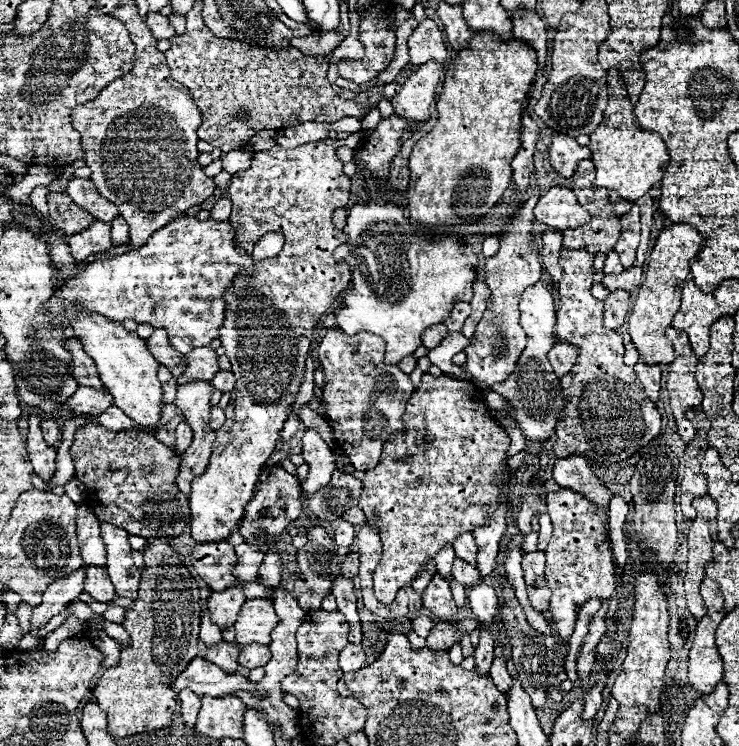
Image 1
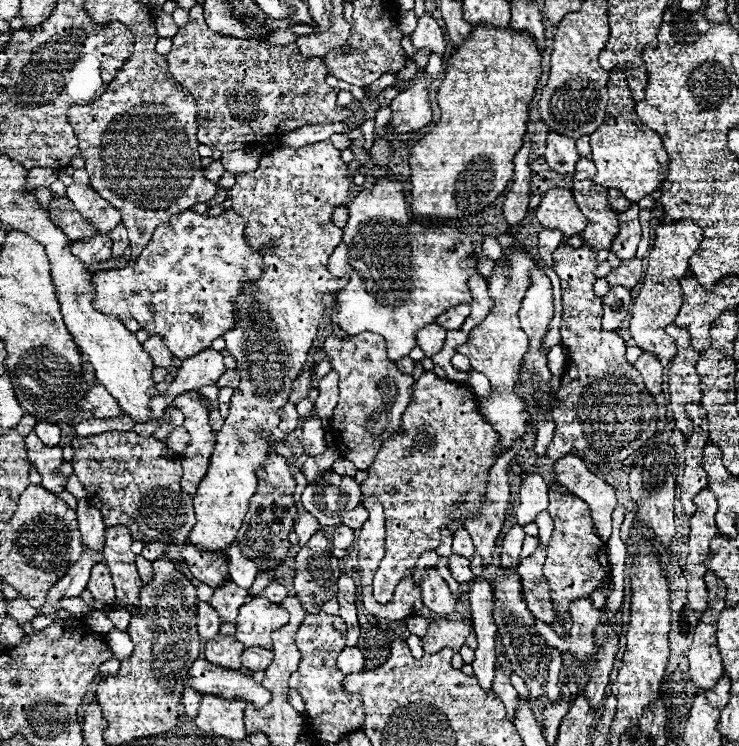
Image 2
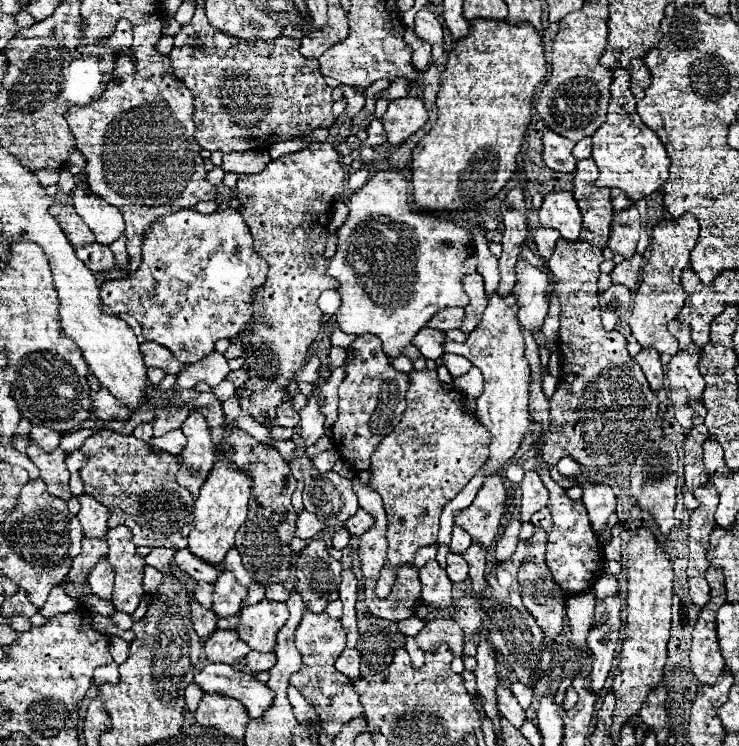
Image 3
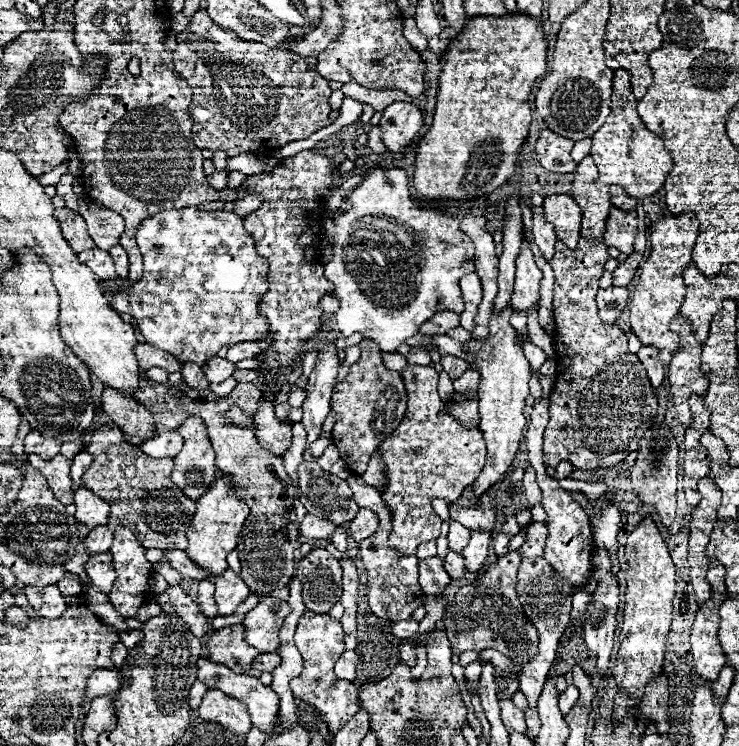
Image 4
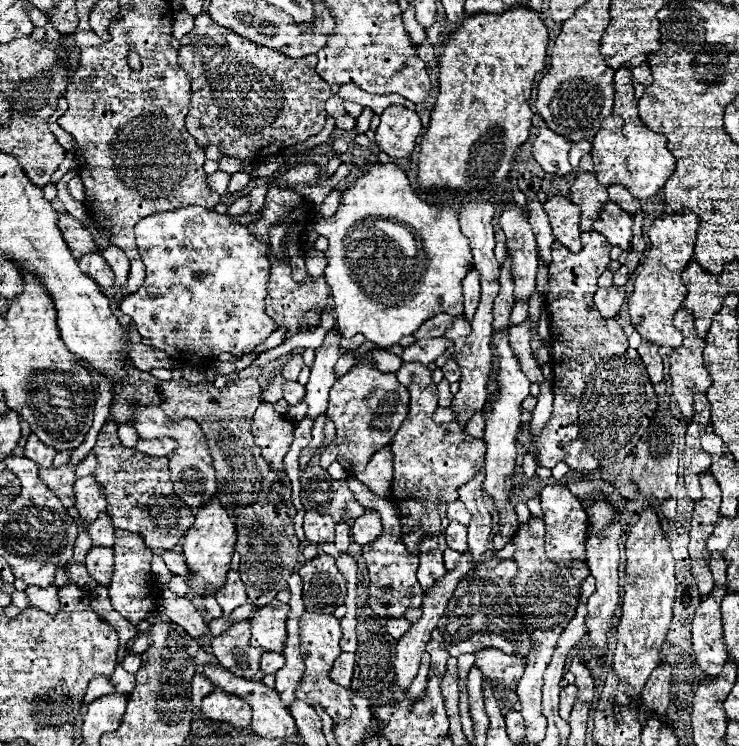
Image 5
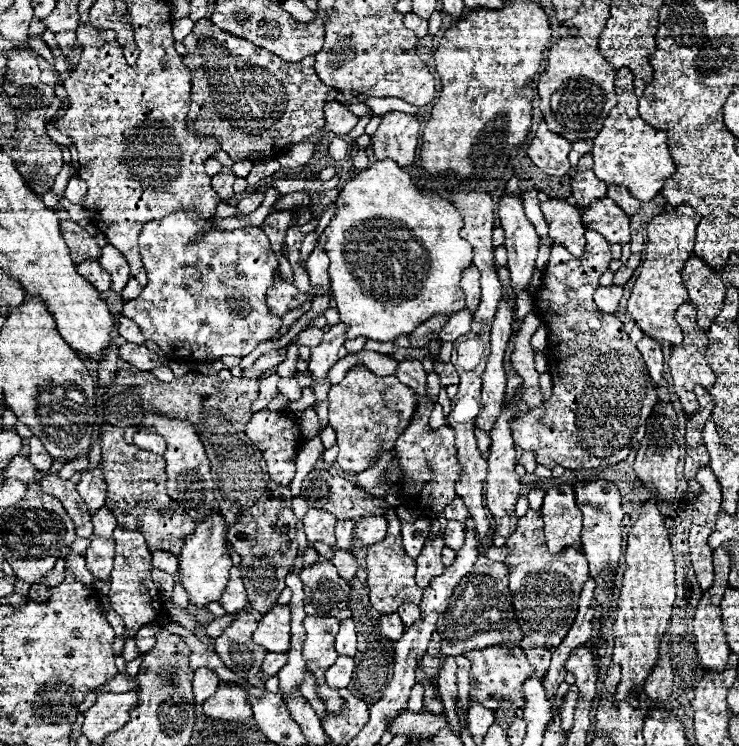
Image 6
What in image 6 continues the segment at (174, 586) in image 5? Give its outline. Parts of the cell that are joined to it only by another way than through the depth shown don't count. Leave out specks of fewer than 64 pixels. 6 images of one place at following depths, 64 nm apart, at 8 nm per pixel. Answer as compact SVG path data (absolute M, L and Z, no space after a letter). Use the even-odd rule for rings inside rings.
M176 582L176 584L174 584L172 598L174 598L174 602L176 602L180 608L188 608L188 604L190 604L190 596L188 596L188 592L182 588L182 584L180 584L180 582Z

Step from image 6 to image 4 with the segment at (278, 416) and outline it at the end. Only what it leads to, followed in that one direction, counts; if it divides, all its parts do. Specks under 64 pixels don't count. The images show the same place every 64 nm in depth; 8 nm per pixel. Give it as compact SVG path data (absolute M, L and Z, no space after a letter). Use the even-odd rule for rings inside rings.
M260 402L258 412L254 414L254 422L258 424L258 442L276 456L282 456L292 438L292 424L284 424L274 416L274 406L270 402Z

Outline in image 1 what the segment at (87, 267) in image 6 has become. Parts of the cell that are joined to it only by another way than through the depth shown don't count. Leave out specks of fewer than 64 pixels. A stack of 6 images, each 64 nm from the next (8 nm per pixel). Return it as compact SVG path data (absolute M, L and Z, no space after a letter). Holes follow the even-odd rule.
M94 220L86 230L72 234L68 240L70 254L78 262L86 262L86 258L96 256L96 252L108 250L112 246L110 240L110 224Z

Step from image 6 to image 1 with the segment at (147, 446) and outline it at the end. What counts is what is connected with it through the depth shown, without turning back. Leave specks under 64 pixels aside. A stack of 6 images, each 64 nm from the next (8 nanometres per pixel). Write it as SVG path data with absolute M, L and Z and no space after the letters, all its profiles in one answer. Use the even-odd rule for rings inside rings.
M180 422L178 428L176 428L176 446L178 446L178 450L186 450L186 446L190 446L190 442L192 442L190 424Z

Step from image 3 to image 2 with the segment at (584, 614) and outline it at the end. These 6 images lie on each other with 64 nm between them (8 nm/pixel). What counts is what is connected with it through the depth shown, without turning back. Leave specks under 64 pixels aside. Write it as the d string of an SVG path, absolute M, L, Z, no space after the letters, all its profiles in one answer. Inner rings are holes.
M582 598L570 604L570 614L572 614L572 630L568 637L560 638L550 624L540 620L536 620L536 630L546 638L549 646L557 648L560 652L571 652L576 656L578 666L586 668L592 656L598 652L594 630L600 623L602 612L592 606L590 598Z

